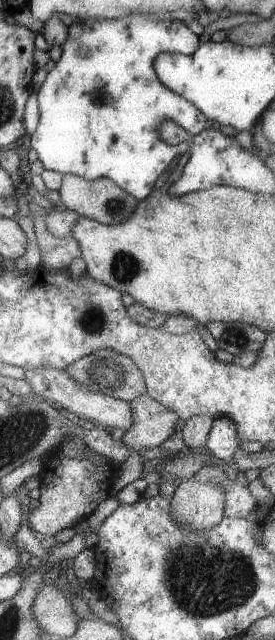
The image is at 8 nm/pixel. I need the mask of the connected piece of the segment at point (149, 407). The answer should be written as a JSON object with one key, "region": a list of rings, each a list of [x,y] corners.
{"region":[[[147,391],[130,404],[135,408],[134,422],[123,431],[120,440],[132,449],[129,463],[137,463],[142,461],[145,451],[160,446],[176,431],[180,417],[153,399]]]}

